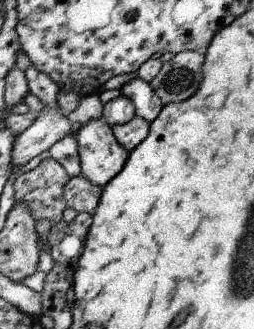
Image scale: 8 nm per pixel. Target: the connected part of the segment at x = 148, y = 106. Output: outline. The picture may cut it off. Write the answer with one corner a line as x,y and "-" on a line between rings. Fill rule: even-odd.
139,77
124,83
120,92
132,100
133,106
136,108
136,116
147,119
147,122
152,123
163,108
160,96
149,83

